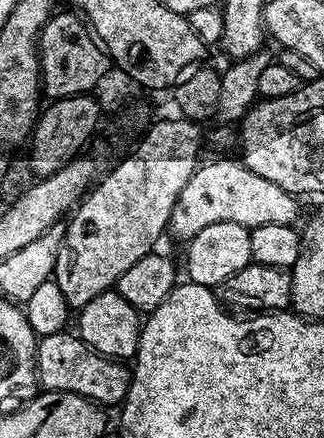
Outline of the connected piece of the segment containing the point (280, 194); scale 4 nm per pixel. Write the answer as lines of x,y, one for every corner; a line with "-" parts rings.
213,159
208,165
200,164
195,170
195,174
181,187
181,195
177,195
177,203
173,203
173,211
169,215
167,224
170,236
180,237
183,243
191,240
197,231
202,231
204,227
209,227
209,223
241,223
245,228
253,230
261,227
265,223
285,223
295,225
299,217
299,205
296,194
285,191
277,187
277,183
271,183
269,179
263,179
257,175
257,171
249,171
249,167
244,165
242,160
223,161
227,159

